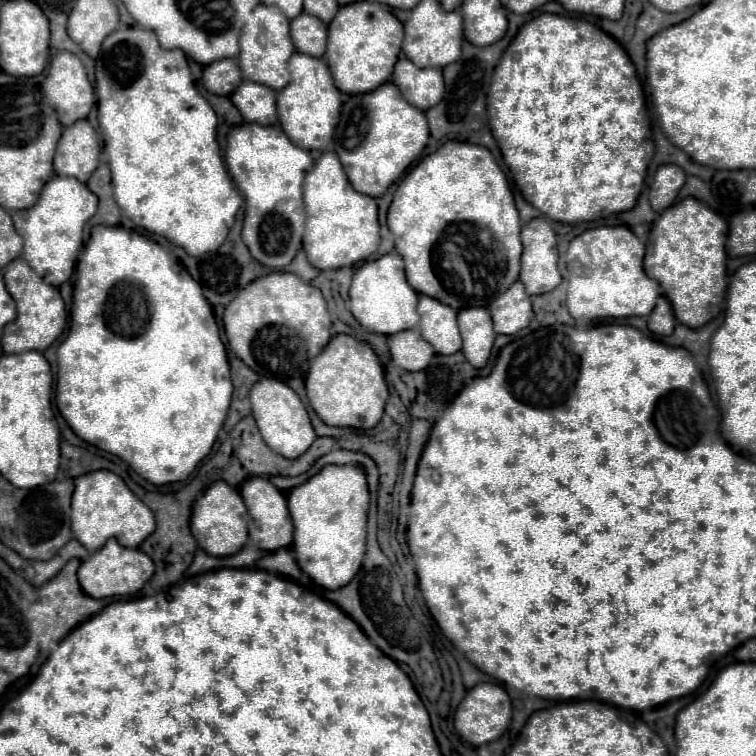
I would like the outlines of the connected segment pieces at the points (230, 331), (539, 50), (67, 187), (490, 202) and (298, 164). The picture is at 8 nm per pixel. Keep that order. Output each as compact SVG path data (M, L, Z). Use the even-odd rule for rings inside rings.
M272 272L256 278L224 310L224 332L230 350L260 376L282 382L306 374L310 360L330 340L330 326L322 292L290 272Z
M540 14L518 30L516 38L510 42L510 46L504 50L488 92L488 118L492 126L492 136L496 138L500 152L504 156L507 174L515 182L515 185L526 202L530 202L534 208L538 208L542 214L556 220L556 222L590 222L608 214L616 212L626 212L636 204L636 198L639 197L644 184L644 176L647 175L647 169L652 156L654 156L655 145L652 138L651 123L648 122L646 106L644 106L644 94L640 80L636 76L636 68L626 54L626 50L604 30L596 28L594 24L582 20L582 18L566 18L558 14Z
M52 176L32 208L12 212L14 228L24 238L22 256L46 284L60 286L72 276L83 245L84 224L96 212L96 206L98 196L90 192L84 182L68 176Z
M450 140L434 154L420 160L394 192L394 200L388 208L388 228L394 236L394 248L404 260L410 286L456 310L466 306L488 306L518 278L522 256L520 216L506 174L484 146Z
M242 122L228 132L228 174L246 200L242 242L248 246L252 258L268 268L282 268L290 264L302 246L302 230L306 220L302 180L312 164L314 160L310 152L292 144L290 138L282 134L280 126Z

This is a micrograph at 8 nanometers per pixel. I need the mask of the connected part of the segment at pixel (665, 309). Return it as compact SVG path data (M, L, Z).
M660 296L656 302L656 308L648 316L648 330L658 336L668 336L674 330L674 312L666 296Z

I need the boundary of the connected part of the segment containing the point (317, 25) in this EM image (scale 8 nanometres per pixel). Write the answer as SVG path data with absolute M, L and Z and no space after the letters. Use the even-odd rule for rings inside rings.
M306 12L290 20L290 36L298 52L322 56L326 50L326 24Z

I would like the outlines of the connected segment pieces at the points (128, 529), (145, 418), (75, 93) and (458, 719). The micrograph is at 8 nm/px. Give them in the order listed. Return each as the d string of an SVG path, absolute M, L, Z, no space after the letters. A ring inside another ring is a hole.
M94 470L80 476L72 496L72 532L76 540L94 552L104 546L108 538L116 538L126 548L138 548L156 528L152 510L124 484L120 476L110 470Z
M94 226L90 232L90 240L84 246L84 252L78 258L76 266L76 284L74 284L74 298L72 298L72 312L70 312L70 330L64 342L56 350L58 356L58 384L56 384L56 406L70 428L82 440L94 444L100 450L120 456L128 462L144 480L152 484L168 484L186 480L196 464L210 452L218 430L226 418L230 398L232 398L232 382L230 382L230 366L226 358L226 348L220 340L220 330L212 314L212 306L206 302L202 288L178 258L172 258L158 242L146 238L136 230L126 230L122 226Z
M58 52L52 58L48 76L42 82L42 92L46 94L48 102L54 106L54 110L64 126L70 126L72 122L86 118L94 106L94 86L90 84L88 76L86 76L86 68L82 66L82 62L70 52Z
M482 682L476 684L472 690L468 690L466 698L458 704L454 716L454 728L466 742L470 742L472 746L480 746L500 738L510 724L510 716L512 716L512 704L506 690L500 684Z

